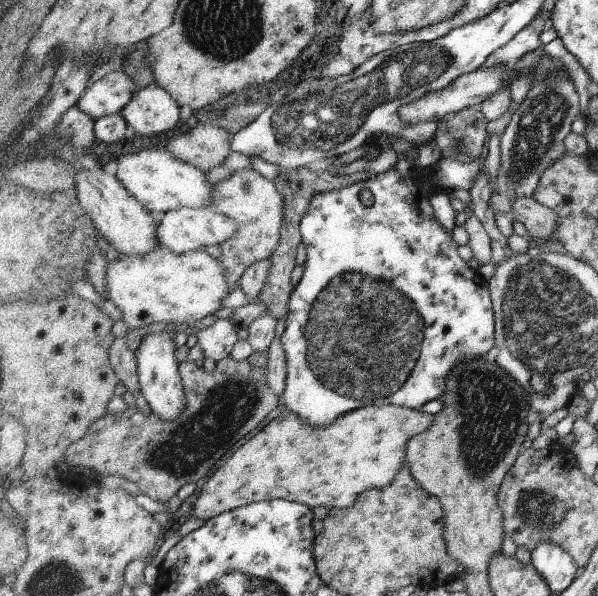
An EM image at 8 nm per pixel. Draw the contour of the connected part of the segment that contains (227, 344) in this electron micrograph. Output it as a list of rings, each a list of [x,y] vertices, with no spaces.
[[[219,319],[201,331],[198,335],[198,345],[206,358],[212,358],[217,363],[225,356],[230,356],[233,346],[238,342],[238,329],[232,320]]]

